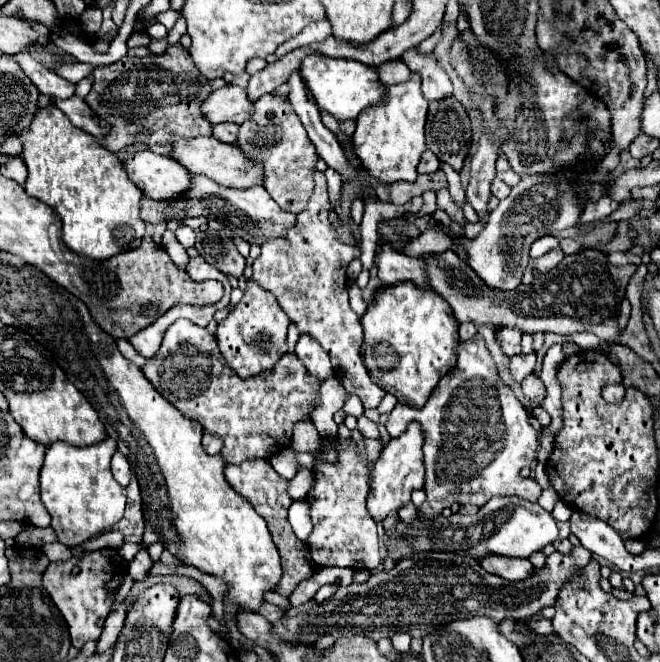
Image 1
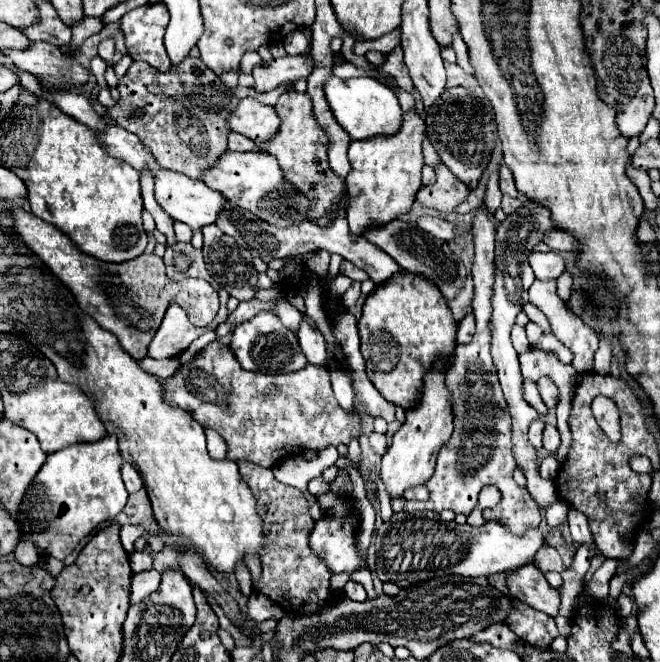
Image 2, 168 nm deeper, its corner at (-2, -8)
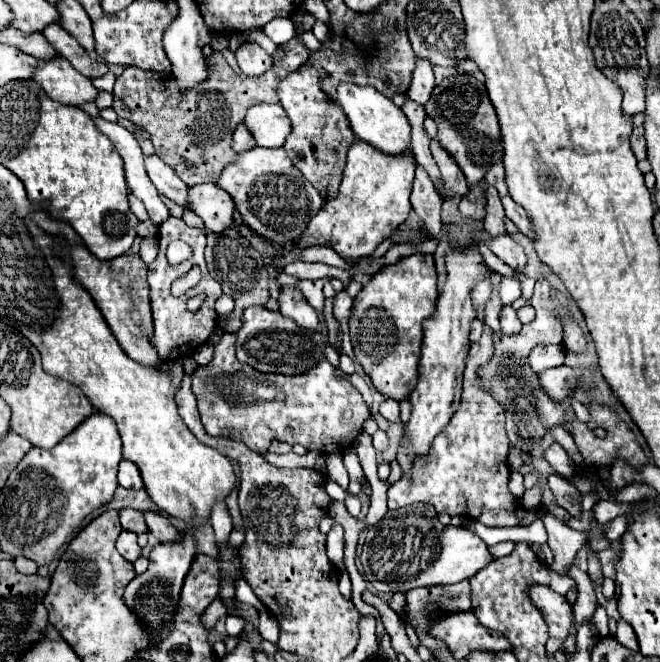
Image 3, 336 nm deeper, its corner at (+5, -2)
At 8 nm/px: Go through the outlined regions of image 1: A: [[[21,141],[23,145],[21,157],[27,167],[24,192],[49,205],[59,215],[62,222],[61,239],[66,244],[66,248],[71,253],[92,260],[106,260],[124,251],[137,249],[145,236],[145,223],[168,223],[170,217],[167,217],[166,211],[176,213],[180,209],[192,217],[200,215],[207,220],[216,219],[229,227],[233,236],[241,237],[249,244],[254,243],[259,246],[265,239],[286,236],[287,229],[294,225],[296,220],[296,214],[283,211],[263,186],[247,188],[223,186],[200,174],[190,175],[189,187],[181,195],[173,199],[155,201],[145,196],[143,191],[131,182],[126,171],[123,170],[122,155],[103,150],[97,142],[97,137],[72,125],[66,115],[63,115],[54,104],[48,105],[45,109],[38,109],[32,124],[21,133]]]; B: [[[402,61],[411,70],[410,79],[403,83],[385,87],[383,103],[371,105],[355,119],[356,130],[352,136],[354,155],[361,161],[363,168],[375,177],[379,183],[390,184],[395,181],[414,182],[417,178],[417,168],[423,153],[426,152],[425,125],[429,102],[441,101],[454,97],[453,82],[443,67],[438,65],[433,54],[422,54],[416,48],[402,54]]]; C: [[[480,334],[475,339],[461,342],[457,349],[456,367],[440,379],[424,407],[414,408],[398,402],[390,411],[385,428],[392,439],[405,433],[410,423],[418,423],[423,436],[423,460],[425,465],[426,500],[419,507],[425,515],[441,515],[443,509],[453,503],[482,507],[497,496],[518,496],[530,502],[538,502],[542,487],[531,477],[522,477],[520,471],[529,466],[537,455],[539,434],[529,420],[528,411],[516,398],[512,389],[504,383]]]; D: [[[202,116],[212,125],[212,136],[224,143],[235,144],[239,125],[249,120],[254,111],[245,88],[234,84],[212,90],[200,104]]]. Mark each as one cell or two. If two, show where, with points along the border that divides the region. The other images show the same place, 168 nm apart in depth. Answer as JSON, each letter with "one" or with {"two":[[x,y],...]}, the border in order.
{"A":{"two":[[143,194],[138,203],[138,215],[145,222]]},"B":{"two":[[411,71],[414,70],[419,75],[422,96],[428,102]]},"C":"one","D":{"two":[[212,126],[218,122],[227,121],[235,122],[238,126]]}}

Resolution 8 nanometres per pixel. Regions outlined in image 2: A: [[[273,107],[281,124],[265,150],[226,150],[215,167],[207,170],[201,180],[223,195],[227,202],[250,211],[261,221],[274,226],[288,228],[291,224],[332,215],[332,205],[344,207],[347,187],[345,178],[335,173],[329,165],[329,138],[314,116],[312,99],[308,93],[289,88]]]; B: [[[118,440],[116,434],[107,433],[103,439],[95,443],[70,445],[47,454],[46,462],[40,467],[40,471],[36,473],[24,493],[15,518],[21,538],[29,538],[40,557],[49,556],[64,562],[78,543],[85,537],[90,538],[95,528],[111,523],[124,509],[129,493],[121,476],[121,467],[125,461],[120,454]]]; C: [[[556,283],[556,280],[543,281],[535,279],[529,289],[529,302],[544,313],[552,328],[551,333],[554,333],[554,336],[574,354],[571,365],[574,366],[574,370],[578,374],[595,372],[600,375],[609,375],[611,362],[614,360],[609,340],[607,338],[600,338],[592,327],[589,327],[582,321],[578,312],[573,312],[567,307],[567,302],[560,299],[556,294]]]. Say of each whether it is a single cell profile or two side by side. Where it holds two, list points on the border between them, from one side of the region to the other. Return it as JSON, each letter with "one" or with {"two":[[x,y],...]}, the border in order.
{"A":{"two":[[264,151],[276,159],[283,174],[310,201],[305,214],[307,219]]},"B":"one","C":{"two":[[600,338],[593,356],[593,371]]}}

